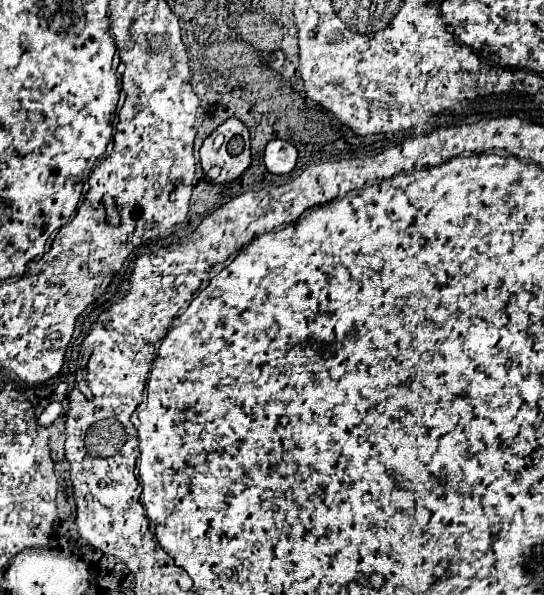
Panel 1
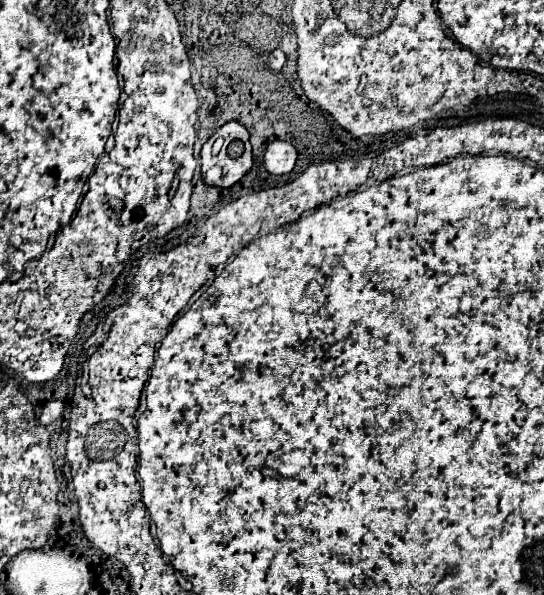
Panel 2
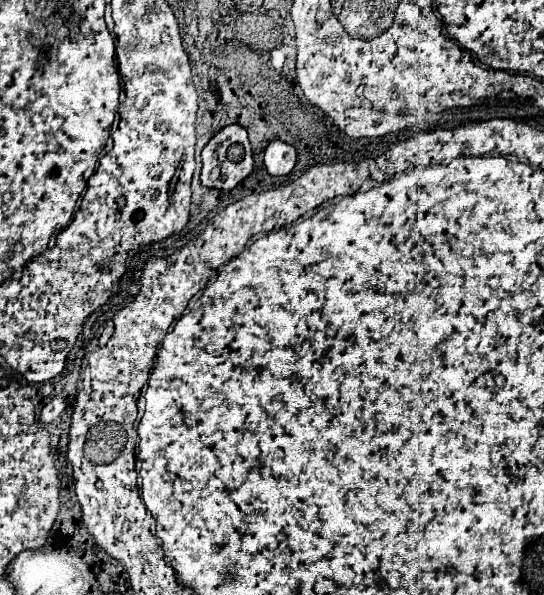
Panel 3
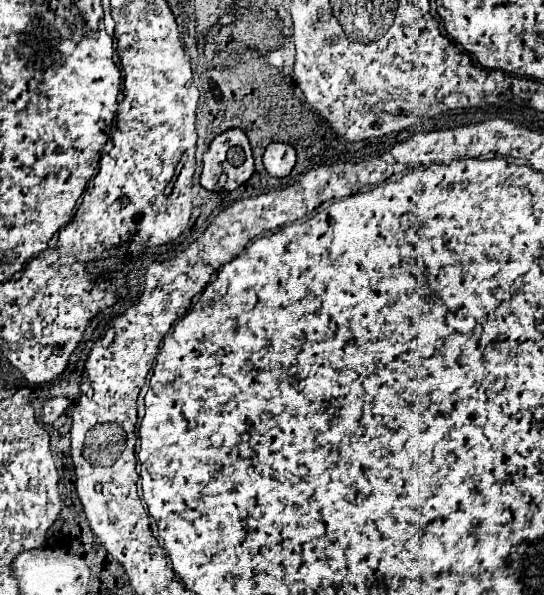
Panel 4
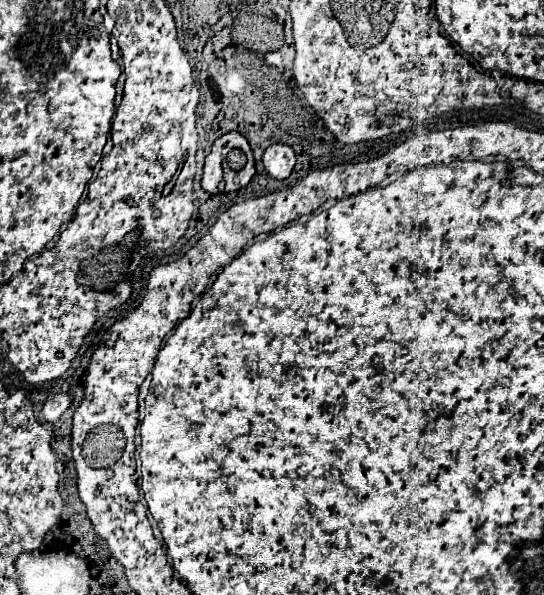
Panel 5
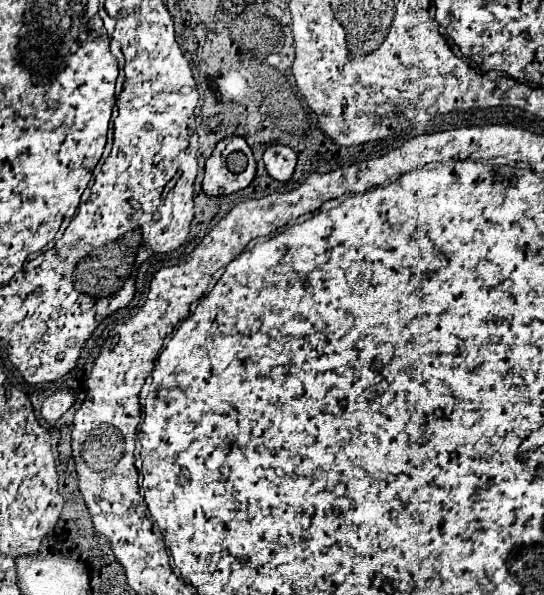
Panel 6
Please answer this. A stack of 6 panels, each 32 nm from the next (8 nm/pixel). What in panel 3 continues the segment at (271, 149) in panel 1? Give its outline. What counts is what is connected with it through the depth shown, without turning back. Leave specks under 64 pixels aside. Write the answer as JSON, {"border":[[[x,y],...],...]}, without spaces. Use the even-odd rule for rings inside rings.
{"border":[[[282,140],[270,142],[268,148],[264,150],[264,166],[270,176],[290,174],[294,164],[296,164],[296,150],[294,150],[294,146],[290,146]]]}

